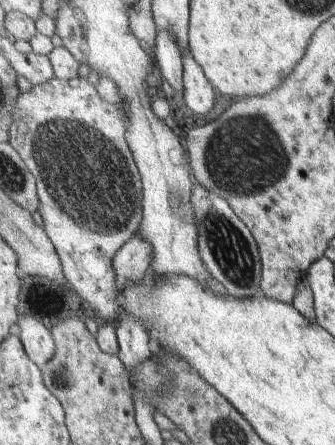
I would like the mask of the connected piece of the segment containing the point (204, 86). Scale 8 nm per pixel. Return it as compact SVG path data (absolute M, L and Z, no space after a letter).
M191 48L185 51L184 61L184 89L183 95L187 111L204 115L210 113L216 105L216 91L204 73L202 66L196 61Z

